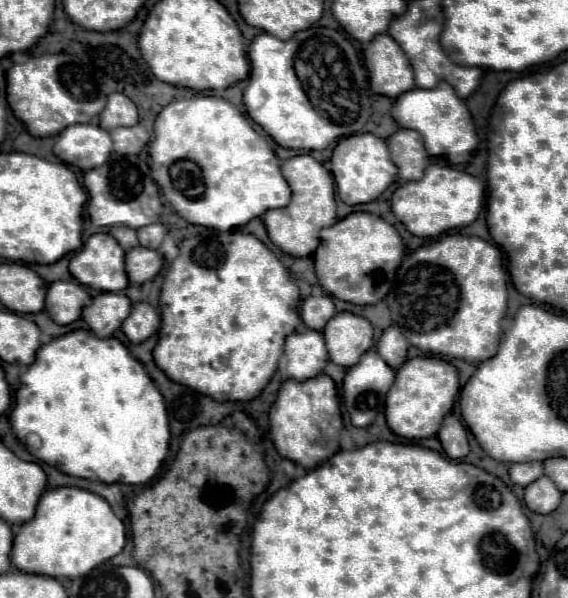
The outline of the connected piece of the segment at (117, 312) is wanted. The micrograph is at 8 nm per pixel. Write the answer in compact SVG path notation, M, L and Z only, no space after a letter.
M100 293L82 311L82 319L90 325L96 337L112 337L112 333L130 315L132 303L122 293Z

